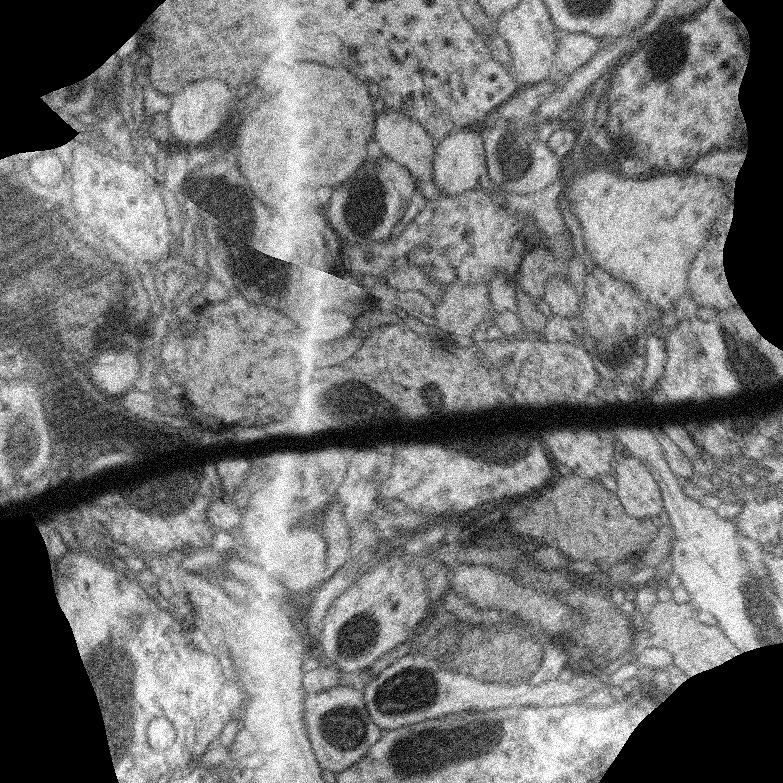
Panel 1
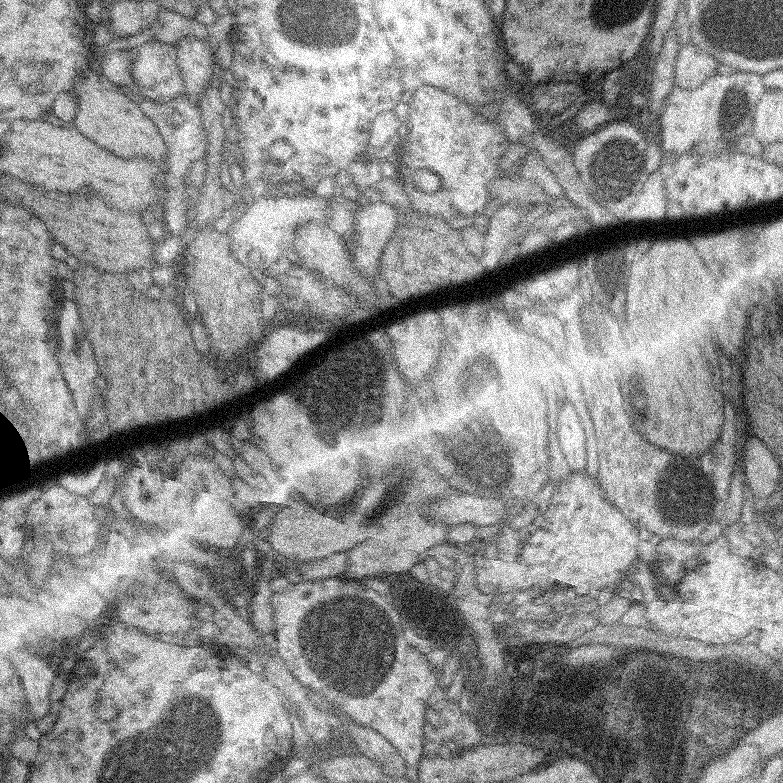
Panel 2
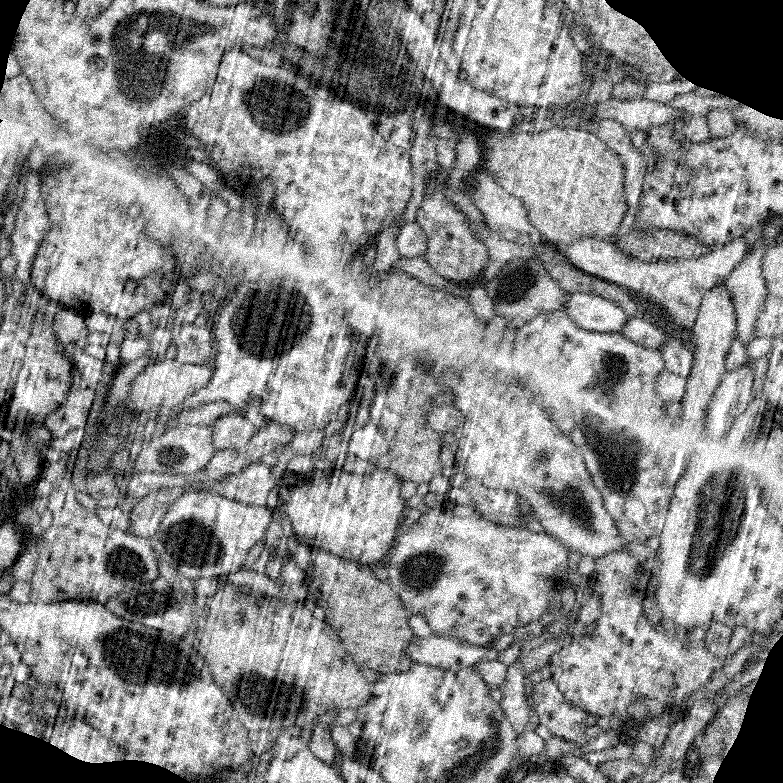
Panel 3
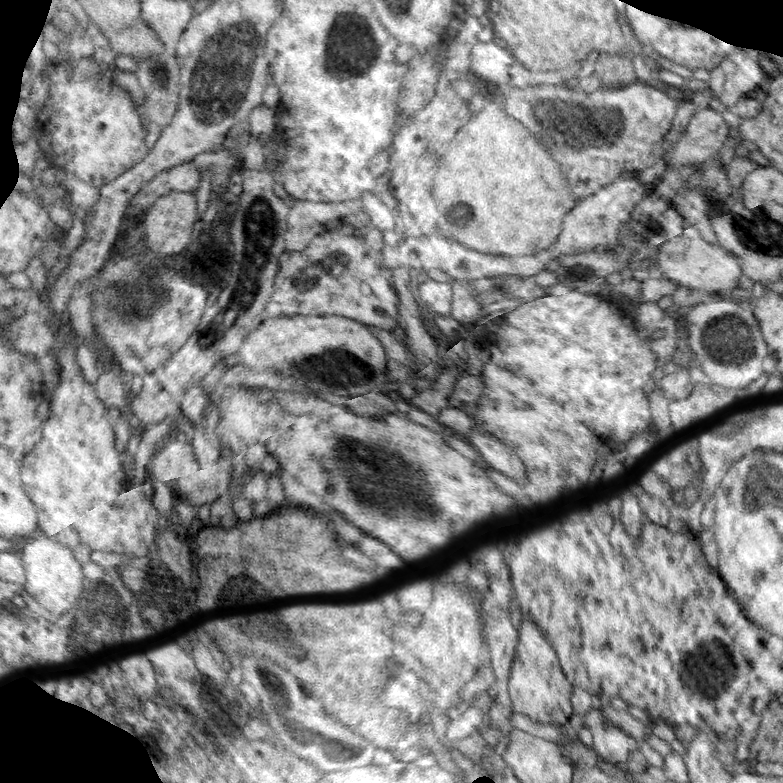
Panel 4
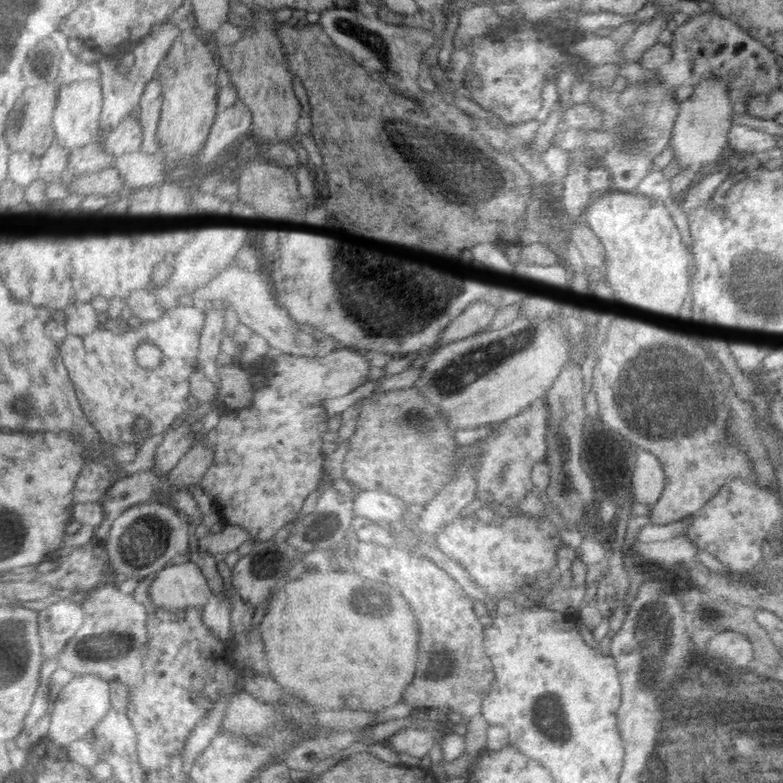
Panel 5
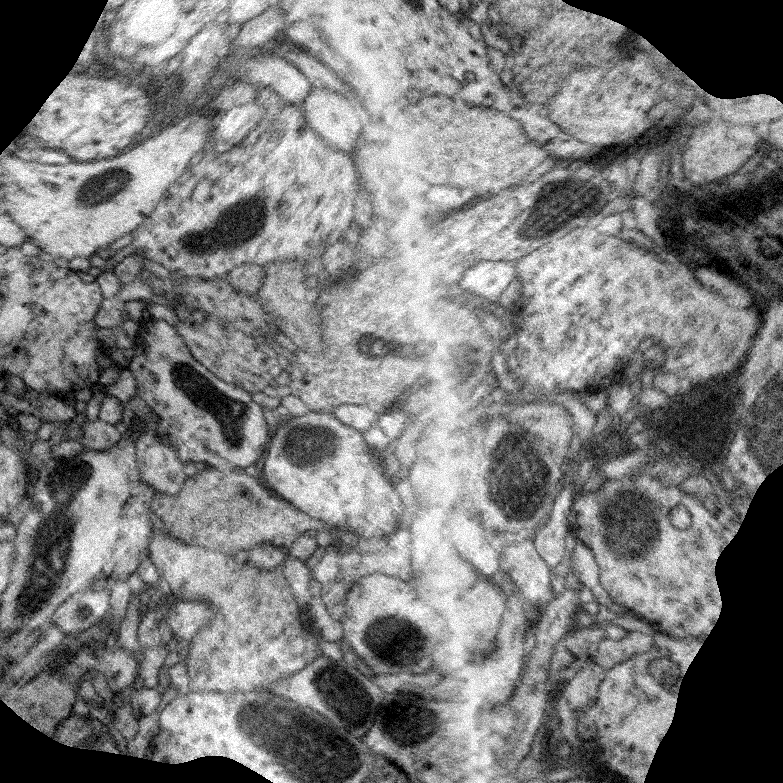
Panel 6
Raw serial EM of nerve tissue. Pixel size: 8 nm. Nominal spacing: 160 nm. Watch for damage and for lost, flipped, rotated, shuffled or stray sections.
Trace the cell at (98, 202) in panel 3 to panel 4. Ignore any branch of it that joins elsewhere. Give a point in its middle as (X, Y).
(153, 316)

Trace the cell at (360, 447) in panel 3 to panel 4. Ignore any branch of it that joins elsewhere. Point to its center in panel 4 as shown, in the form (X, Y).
(567, 390)

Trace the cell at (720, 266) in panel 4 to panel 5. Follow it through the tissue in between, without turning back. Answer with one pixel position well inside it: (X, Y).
(178, 586)

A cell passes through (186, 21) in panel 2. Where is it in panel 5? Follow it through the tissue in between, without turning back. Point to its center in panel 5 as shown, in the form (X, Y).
(78, 110)

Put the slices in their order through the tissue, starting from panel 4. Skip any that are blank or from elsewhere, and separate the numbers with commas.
4, 5, 2, 1, 6, 3

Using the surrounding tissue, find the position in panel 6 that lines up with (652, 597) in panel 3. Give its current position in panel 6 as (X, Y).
(71, 267)

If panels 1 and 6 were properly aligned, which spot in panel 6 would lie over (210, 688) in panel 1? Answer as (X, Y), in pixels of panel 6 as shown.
(579, 714)

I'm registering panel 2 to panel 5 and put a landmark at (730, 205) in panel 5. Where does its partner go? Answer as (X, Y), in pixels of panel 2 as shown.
(106, 673)

